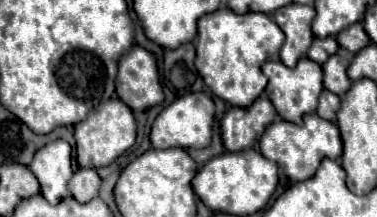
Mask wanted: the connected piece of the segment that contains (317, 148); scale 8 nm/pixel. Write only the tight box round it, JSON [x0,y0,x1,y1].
[259,114,343,182]

